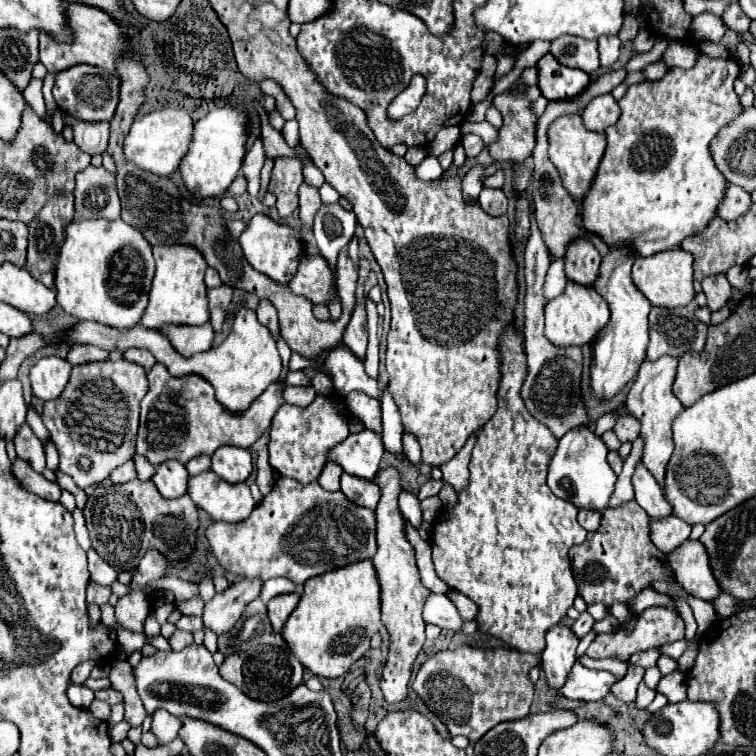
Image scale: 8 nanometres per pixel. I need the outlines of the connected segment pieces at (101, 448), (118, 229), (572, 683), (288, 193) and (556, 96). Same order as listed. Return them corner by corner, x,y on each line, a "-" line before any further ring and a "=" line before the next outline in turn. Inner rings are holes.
104,360
104,362
86,362
78,364
72,370
70,382
52,402
44,404
42,420
50,432
50,440
56,444
60,454
60,470
68,474
80,488
100,484
106,480
114,468
132,460
136,454
136,430
140,424
140,400
148,392
148,378
142,366
126,360
-
90,416
98,416
98,426
88,426
82,420
90,420
=
76,220
66,228
66,240
60,248
60,258
56,264
56,302
78,320
92,320
106,326
116,326
116,330
128,330
128,326
140,324
144,310
148,306
148,294
154,278
154,258
152,246
124,220
=
576,662
572,666
568,680
562,686
560,694
564,694
566,698
572,698
572,700
594,702
594,700
602,700
616,682
620,682
620,678
614,676
612,672
590,670
586,666
582,666
580,662
=
276,158
268,192
276,194
278,214
290,216
298,208
298,186
302,182
302,162
298,158
=
544,54
538,60
538,88
544,98
550,100
568,100
580,94
590,82
590,76
580,70
568,70
568,66
560,66
552,54

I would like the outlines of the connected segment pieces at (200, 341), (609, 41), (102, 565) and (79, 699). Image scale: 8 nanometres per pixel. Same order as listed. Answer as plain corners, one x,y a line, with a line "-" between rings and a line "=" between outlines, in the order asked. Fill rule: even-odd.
210,322
200,326
166,326
164,330
158,332
166,334
166,338
182,356
192,356
210,350
214,338
214,330
=
604,36
598,38
598,52
600,52
600,64
612,66
618,60
620,54
620,38
618,36
=
88,550
88,568
90,578
100,586
110,586
116,580
116,570
110,568
94,550
=
70,684
68,688
68,698
76,708
88,708
94,700
94,692
88,686
74,686

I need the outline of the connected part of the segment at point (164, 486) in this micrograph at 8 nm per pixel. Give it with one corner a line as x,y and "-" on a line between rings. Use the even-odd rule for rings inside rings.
168,460
162,462
152,476
154,486
164,498
178,498
186,494
186,482
188,482
188,472
182,462
178,460

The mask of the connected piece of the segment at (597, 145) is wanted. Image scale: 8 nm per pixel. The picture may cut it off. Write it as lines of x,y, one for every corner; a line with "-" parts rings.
572,114
572,116
562,116
556,122
552,122
552,126
548,130
548,138
550,138
548,154
550,154
552,164
560,172
560,178
562,178
566,192
574,200
582,200
584,194
588,194
588,190
592,188
592,182
596,178
600,158
604,156
604,150
606,150
606,144
608,144
606,134
586,130
580,114

